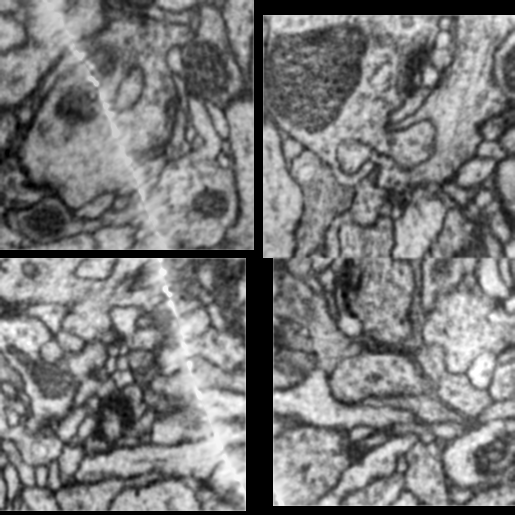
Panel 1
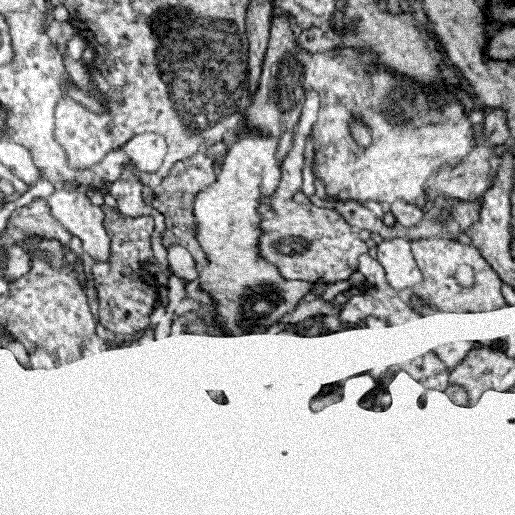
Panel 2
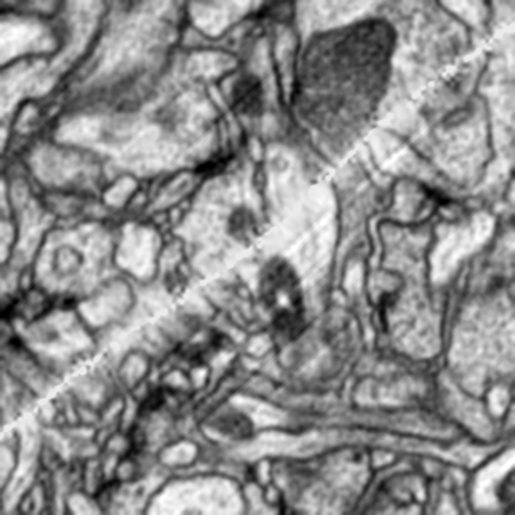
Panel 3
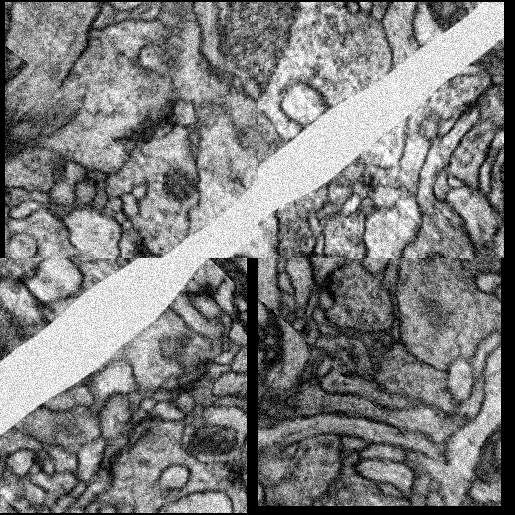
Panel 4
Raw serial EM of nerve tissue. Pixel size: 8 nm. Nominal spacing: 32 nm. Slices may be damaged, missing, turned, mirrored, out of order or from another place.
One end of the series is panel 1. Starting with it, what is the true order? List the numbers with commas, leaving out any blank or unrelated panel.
1, 2, 3, 4

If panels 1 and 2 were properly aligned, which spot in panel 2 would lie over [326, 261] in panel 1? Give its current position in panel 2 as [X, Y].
[179, 267]

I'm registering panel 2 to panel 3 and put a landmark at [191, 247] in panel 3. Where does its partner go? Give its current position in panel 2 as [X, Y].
[350, 261]

